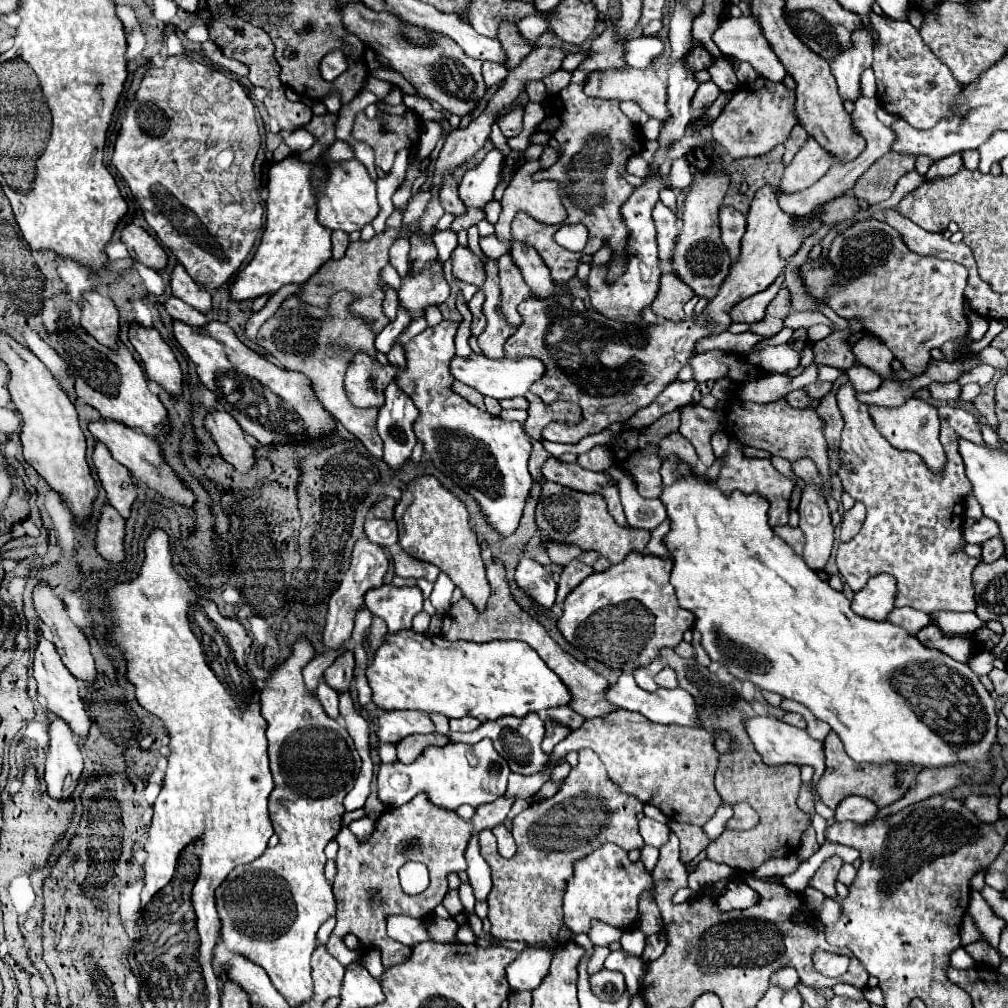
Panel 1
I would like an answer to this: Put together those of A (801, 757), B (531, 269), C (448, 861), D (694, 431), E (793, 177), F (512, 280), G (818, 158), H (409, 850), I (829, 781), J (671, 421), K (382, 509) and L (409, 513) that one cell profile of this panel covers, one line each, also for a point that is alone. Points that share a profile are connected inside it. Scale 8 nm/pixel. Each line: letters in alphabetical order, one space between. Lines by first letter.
A
B
C H
D
E G
F
I
J
K
L

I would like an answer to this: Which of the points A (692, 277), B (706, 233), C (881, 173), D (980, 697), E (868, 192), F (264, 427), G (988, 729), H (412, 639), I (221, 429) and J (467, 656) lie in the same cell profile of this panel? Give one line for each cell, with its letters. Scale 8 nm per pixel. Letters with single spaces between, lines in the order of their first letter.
A B
C E
D G
F
H J
I

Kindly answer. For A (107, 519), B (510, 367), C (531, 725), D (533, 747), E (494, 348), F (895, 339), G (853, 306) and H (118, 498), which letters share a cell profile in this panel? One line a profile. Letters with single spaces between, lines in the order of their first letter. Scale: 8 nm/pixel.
A
B
C D
E
F G
H

